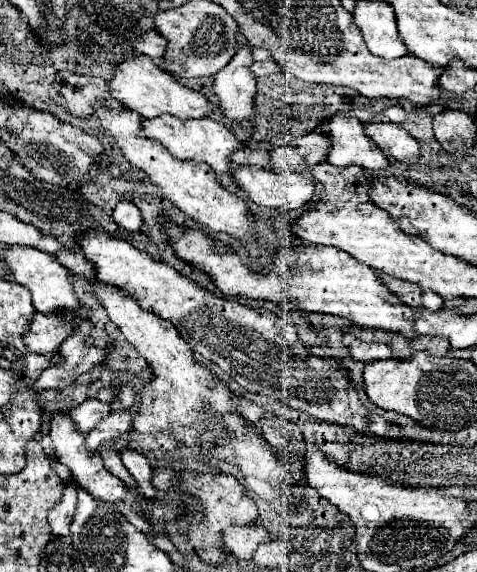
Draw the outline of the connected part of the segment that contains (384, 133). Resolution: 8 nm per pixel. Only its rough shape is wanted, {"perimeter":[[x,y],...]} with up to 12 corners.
{"perimeter":[[367,122],[365,136],[397,160],[419,156],[419,142],[397,124]]}

